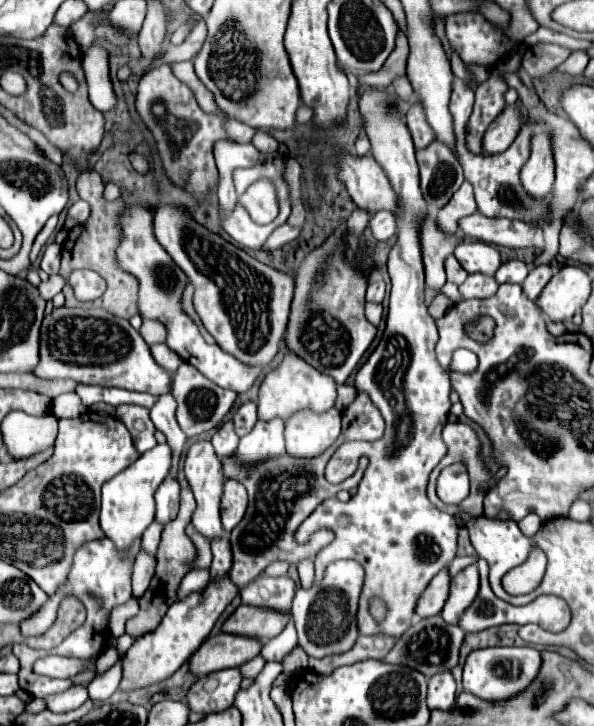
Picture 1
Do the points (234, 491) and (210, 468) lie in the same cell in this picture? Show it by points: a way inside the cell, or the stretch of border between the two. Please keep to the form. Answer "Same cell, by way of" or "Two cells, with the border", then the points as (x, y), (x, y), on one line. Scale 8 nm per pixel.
Two cells, with the border (227, 478), (224, 483), (224, 492), (220, 505), (220, 517), (222, 527), (227, 534)

